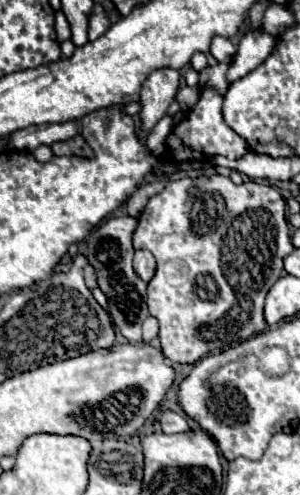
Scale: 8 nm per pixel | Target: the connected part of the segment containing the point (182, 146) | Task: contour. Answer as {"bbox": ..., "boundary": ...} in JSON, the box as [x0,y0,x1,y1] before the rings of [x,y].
{"bbox":[164,87,248,163],"boundary":[[[214,87],[200,89],[198,103],[194,105],[194,109],[190,109],[186,119],[182,119],[178,125],[174,125],[174,129],[168,133],[164,143],[168,147],[168,155],[172,159],[176,157],[178,163],[202,161],[202,159],[210,159],[216,155],[222,155],[228,159],[240,159],[242,155],[248,153],[248,143],[224,123],[224,119],[222,119],[222,95]]]}

